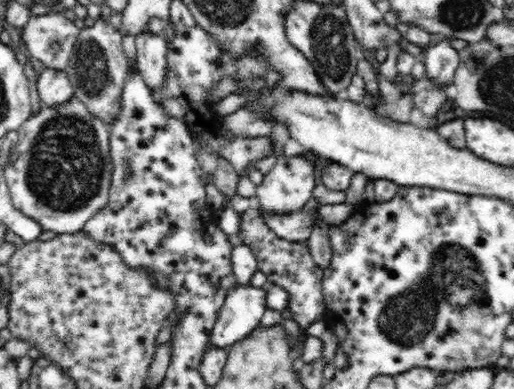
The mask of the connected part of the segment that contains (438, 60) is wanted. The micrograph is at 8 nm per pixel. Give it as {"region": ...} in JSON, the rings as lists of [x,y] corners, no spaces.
{"region":[[[441,36],[438,44],[427,48],[422,56],[426,67],[424,76],[443,89],[452,85],[456,69],[460,64],[458,51],[451,46],[450,41],[453,41],[453,38]]]}

